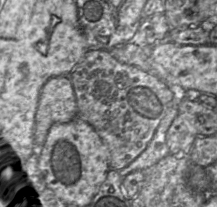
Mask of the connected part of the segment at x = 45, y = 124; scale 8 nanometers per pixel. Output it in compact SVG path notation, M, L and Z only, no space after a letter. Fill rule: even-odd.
M69 76L48 79L39 94L31 147L40 149L52 125L67 123L76 116L76 99Z

